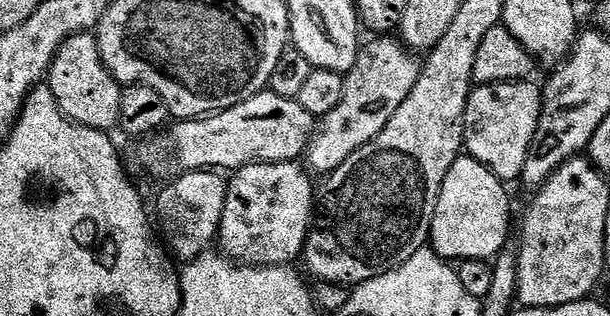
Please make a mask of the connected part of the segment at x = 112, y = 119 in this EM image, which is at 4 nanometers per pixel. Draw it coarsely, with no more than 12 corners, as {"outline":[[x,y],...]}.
{"outline":[[91,32],[57,51],[46,84],[64,116],[115,130],[122,86]]}

